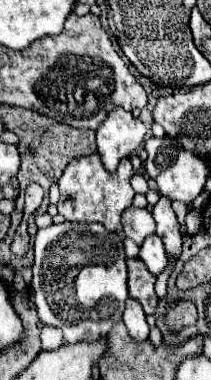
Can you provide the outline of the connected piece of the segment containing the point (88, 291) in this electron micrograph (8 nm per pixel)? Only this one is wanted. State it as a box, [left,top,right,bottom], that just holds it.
[31,223,127,343]

